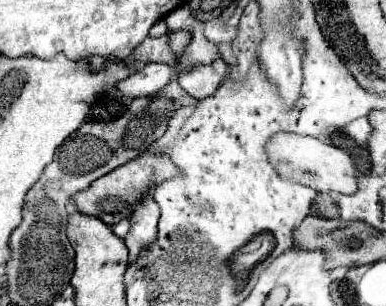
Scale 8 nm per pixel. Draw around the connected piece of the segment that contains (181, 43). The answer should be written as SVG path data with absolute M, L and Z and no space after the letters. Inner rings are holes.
M176 31L170 35L170 45L172 45L172 51L178 55L182 53L182 49L186 47L186 41L190 41L190 33L186 31Z

